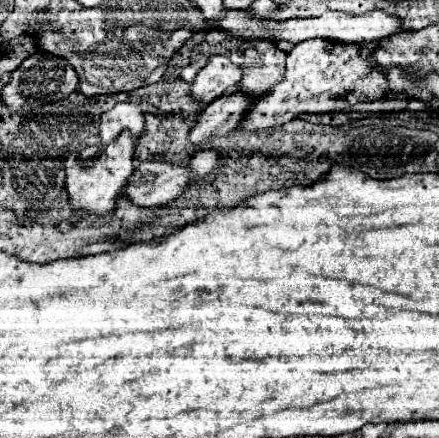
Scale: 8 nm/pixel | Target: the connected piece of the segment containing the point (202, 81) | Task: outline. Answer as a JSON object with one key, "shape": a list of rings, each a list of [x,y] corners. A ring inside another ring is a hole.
{"shape":[[[212,56],[208,66],[192,82],[192,94],[204,106],[234,88],[242,80],[242,70],[226,56]]]}

